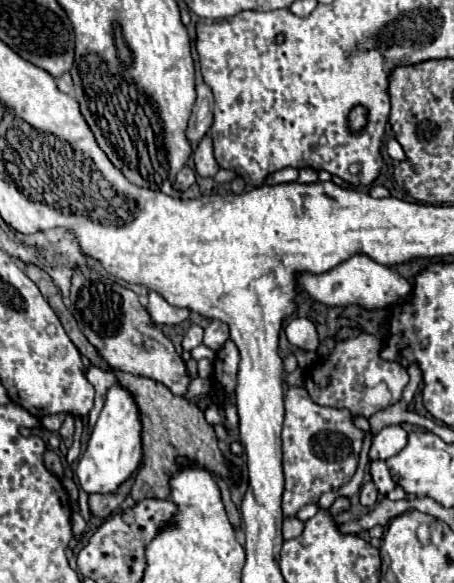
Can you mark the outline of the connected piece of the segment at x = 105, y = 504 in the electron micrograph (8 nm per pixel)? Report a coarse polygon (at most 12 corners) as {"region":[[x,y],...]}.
{"region":[[135,474],[111,496],[91,494],[89,512],[105,518],[123,502]]}

